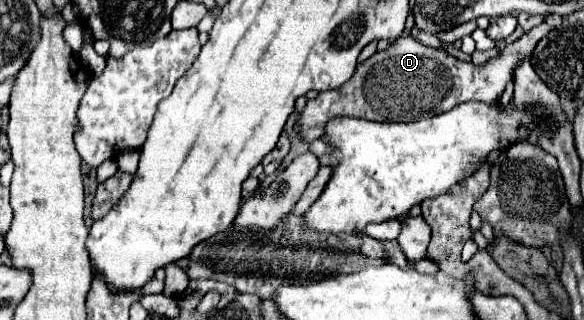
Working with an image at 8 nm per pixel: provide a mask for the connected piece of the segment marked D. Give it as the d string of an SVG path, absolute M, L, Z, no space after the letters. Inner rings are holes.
M548 23L534 27L518 41L506 45L500 51L500 57L484 63L464 63L442 49L432 49L422 45L412 37L394 39L384 51L376 51L370 59L356 67L352 81L340 85L340 89L322 91L316 99L310 99L300 113L300 137L308 143L320 139L328 121L334 117L358 117L368 121L394 121L394 123L410 123L422 117L432 117L436 113L450 111L452 107L464 101L482 101L496 103L504 93L506 85L512 81L514 67L522 61L522 57L530 57L532 49L550 31Z

